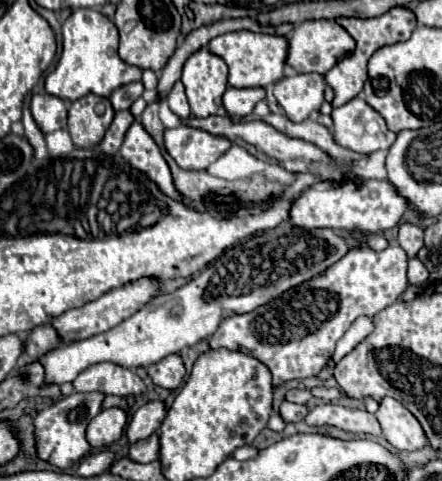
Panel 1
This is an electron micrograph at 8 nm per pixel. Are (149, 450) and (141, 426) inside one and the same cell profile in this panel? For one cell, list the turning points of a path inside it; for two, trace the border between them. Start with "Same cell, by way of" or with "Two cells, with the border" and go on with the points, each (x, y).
Two cells, with the border (131, 444), (137, 443), (137, 441), (142, 441), (143, 439), (148, 439), (151, 435), (153, 435), (153, 433), (158, 432)

